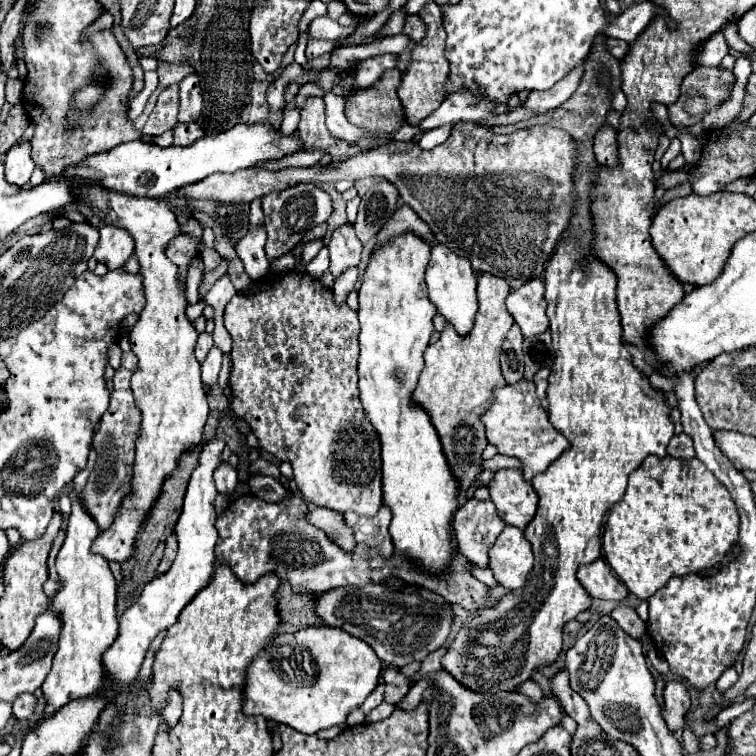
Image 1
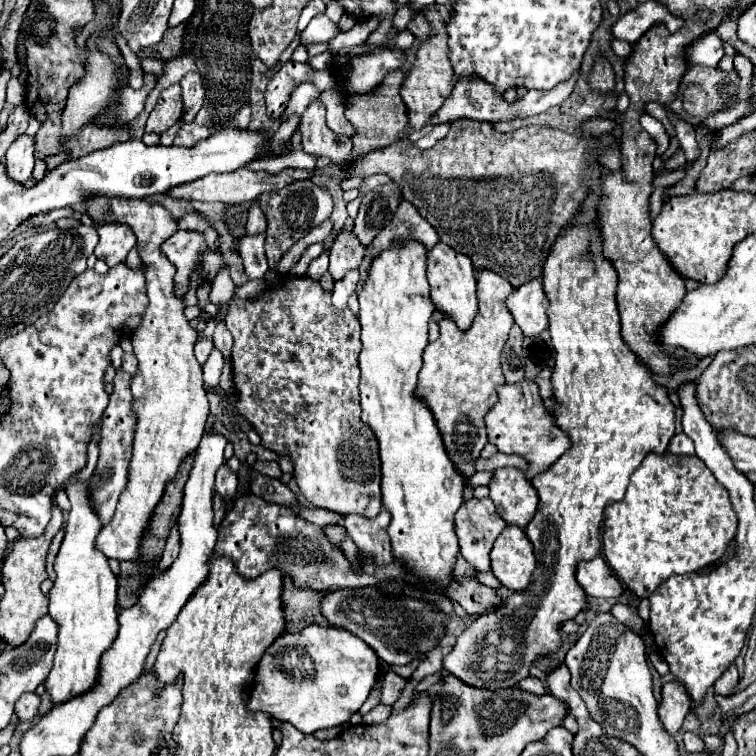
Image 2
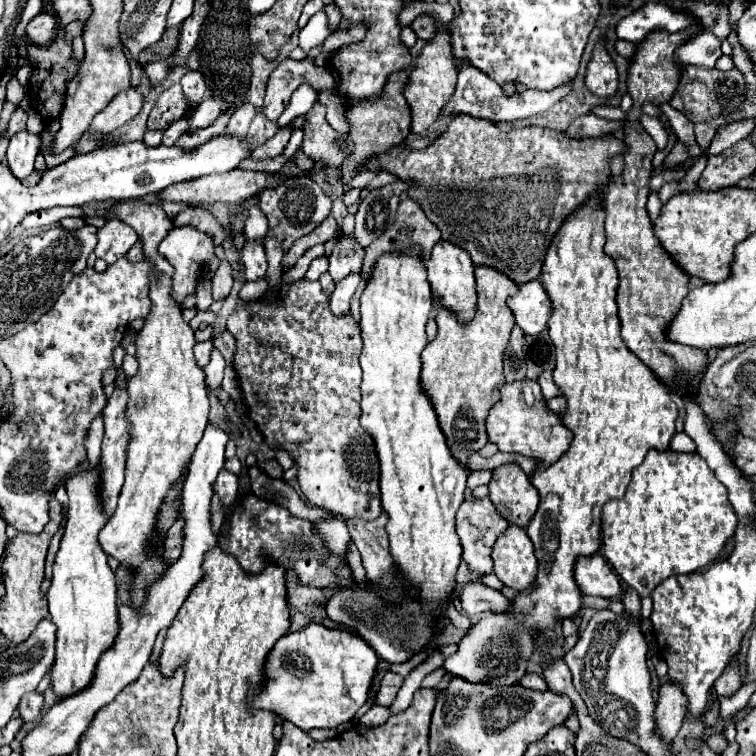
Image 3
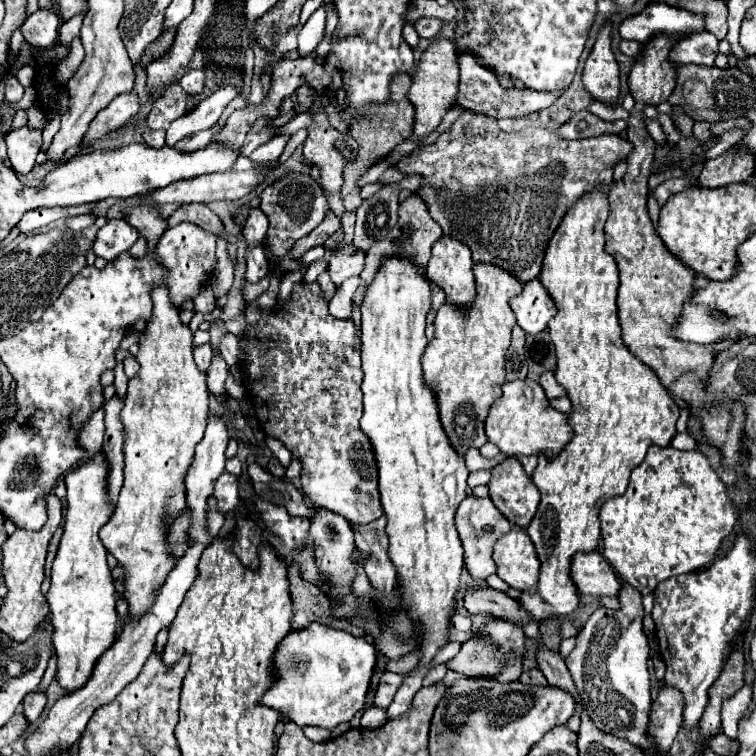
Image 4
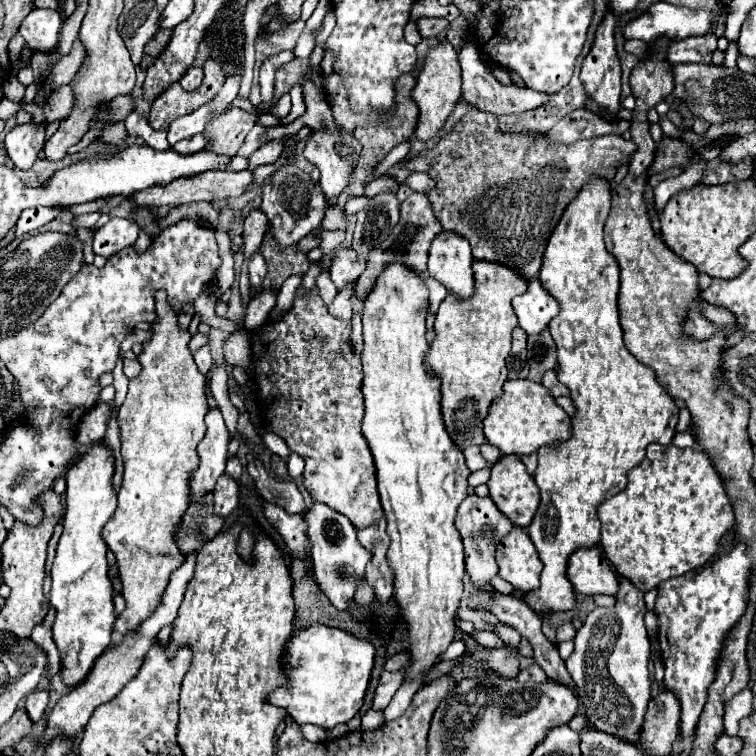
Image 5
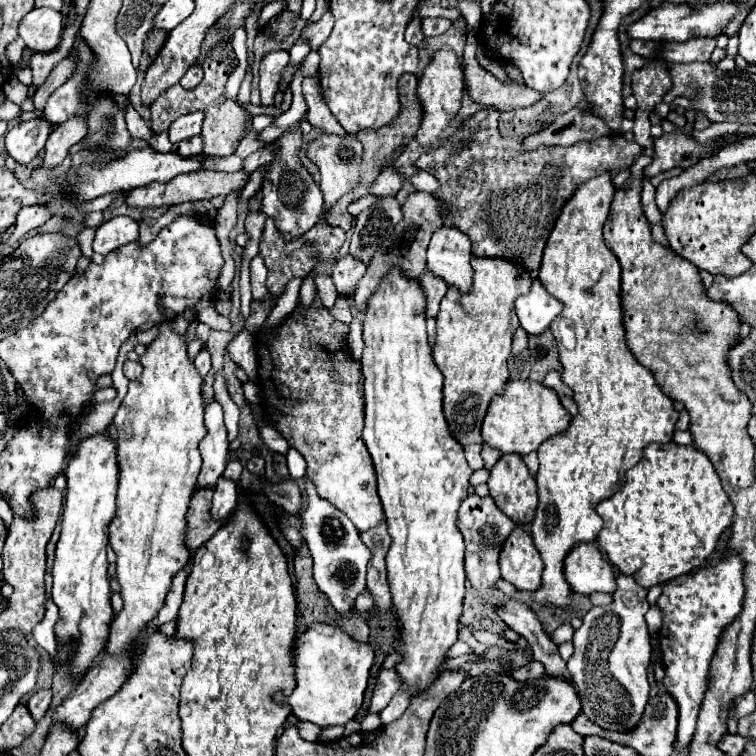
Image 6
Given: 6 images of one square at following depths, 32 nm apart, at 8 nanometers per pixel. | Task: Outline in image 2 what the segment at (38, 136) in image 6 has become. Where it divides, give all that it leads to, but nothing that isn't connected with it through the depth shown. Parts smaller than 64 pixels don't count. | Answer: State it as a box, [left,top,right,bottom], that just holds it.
[6,134,36,182]

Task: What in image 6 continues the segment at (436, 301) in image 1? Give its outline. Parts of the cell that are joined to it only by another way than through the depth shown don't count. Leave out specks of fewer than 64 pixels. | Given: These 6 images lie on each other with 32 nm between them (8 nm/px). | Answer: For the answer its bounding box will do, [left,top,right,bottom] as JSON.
[428,226,472,290]

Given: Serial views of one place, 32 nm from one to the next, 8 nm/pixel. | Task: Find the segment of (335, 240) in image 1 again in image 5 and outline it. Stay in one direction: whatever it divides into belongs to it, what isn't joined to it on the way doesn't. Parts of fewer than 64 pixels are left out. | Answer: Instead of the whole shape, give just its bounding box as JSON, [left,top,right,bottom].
[330,250,366,290]

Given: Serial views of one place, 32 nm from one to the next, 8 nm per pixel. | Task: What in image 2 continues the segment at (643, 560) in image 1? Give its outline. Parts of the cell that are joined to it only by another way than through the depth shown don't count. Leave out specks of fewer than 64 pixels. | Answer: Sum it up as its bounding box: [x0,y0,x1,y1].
[602,452,738,598]

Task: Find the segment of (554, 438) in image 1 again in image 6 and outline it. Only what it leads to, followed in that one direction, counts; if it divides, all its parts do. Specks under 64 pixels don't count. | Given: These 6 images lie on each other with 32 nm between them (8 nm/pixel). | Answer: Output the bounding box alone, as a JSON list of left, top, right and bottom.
[482,380,572,454]

